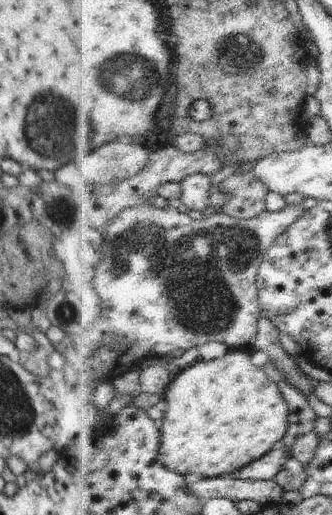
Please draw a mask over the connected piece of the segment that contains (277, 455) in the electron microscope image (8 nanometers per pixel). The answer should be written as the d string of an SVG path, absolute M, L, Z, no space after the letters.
M285 449L270 451L264 458L244 467L232 476L236 480L271 481L275 479L291 456Z

